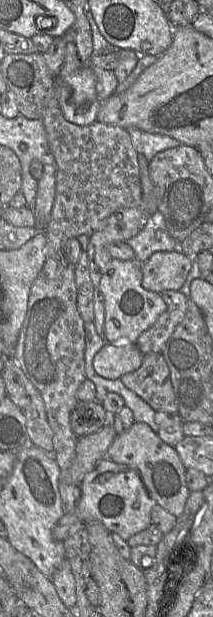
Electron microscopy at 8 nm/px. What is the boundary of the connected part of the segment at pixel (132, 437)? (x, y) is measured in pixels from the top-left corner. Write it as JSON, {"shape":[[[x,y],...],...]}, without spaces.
{"shape":[[[135,421],[125,433],[117,435],[105,458],[136,470],[140,474],[149,496],[159,506],[177,518],[183,514],[190,495],[186,484],[187,468],[175,448],[163,442],[147,424]]]}

